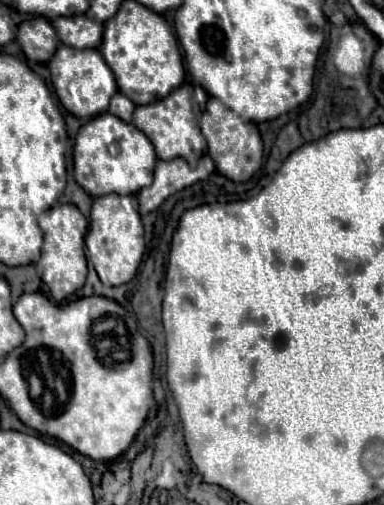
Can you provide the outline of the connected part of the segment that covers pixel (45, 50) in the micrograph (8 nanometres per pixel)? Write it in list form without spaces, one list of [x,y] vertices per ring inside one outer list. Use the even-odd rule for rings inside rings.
[[[34,17],[28,21],[22,21],[18,25],[18,43],[24,51],[24,55],[28,57],[28,61],[36,61],[36,63],[46,63],[58,45],[58,37],[56,31],[52,27],[52,23],[44,17]]]

